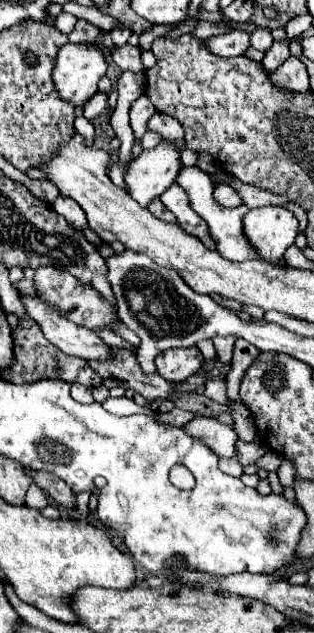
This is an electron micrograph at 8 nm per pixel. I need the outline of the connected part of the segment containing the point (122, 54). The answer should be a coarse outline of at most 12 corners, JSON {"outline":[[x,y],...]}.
{"outline":[[129,43],[111,49],[123,71],[143,71],[139,47]]}

